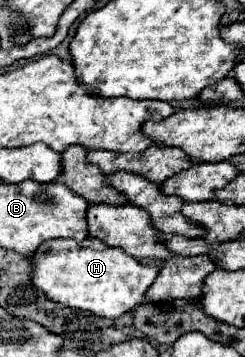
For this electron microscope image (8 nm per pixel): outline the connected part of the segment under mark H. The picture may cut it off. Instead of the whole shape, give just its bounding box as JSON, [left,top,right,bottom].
[32,237,158,319]

